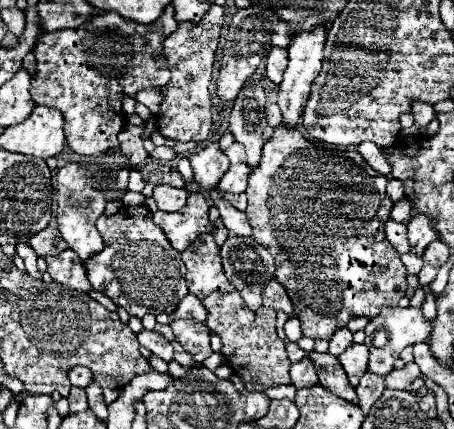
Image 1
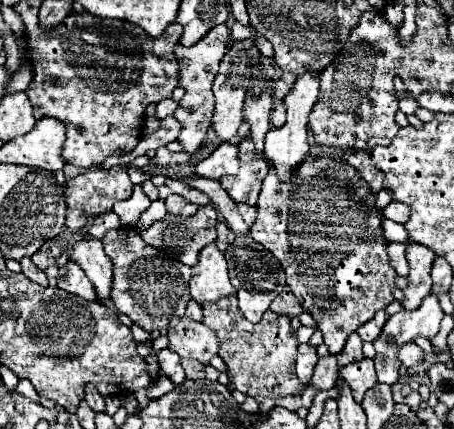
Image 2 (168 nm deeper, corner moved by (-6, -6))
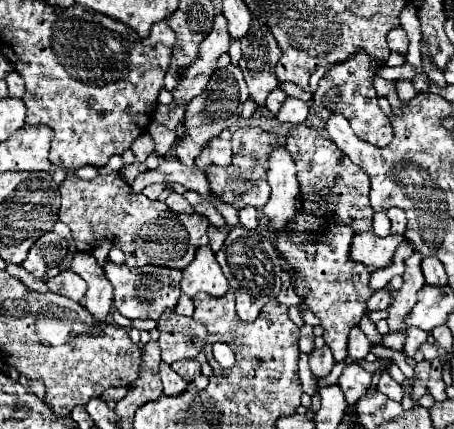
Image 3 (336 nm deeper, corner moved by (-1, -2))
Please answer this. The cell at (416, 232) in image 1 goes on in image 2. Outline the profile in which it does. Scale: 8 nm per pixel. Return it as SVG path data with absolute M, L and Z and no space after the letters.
M410 243L406 249L406 259L410 263L410 275L408 281L410 285L404 289L406 301L402 301L404 309L418 309L422 299L426 295L430 295L430 287L432 287L432 279L430 279L430 269L432 269L432 261L434 261L436 253L420 243Z

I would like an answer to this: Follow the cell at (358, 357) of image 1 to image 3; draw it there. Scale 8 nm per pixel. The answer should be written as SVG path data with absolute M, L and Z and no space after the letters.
M349 363L345 365L341 377L339 377L339 387L345 391L345 397L347 397L347 403L349 405L355 405L369 389L369 383L371 383L371 373L367 373L361 365L357 363Z

